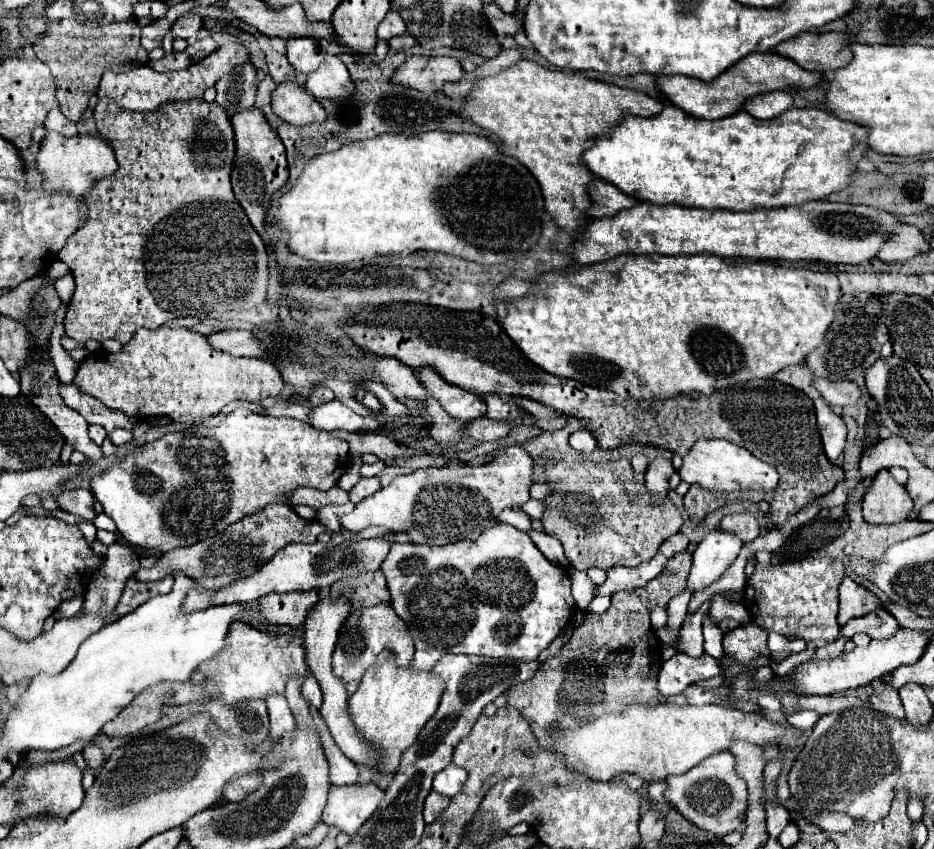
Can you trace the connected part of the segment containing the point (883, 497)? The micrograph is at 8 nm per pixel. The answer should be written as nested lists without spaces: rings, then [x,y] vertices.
[[[884,469],[868,487],[862,511],[868,523],[900,523],[908,519],[912,511],[912,499],[906,487],[900,487],[890,471]]]

